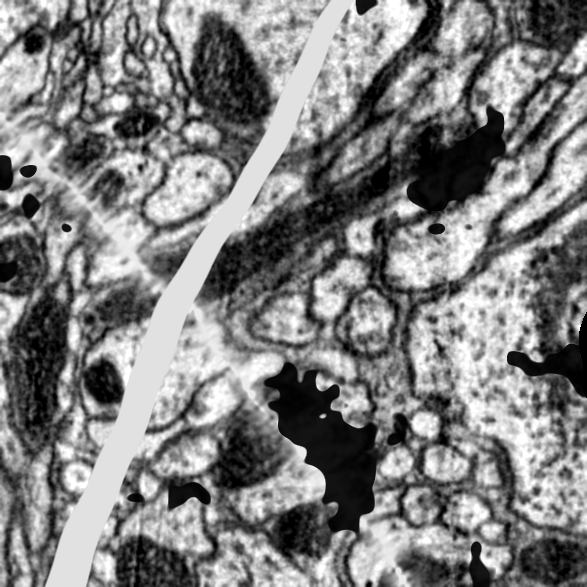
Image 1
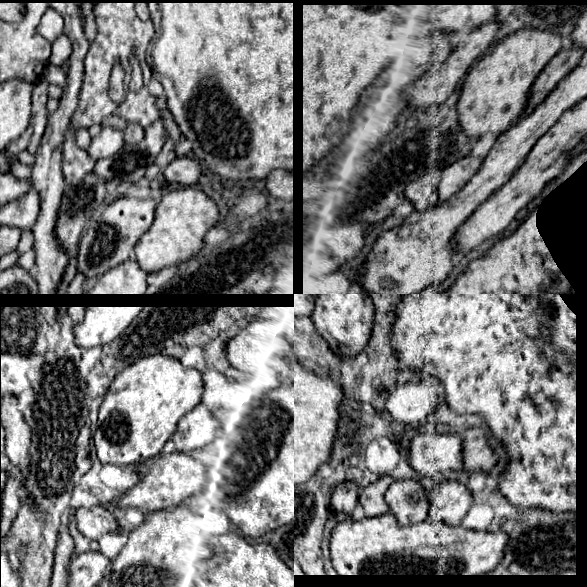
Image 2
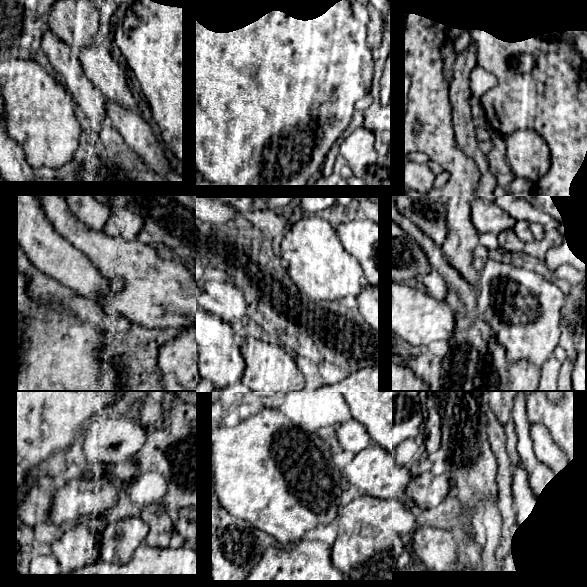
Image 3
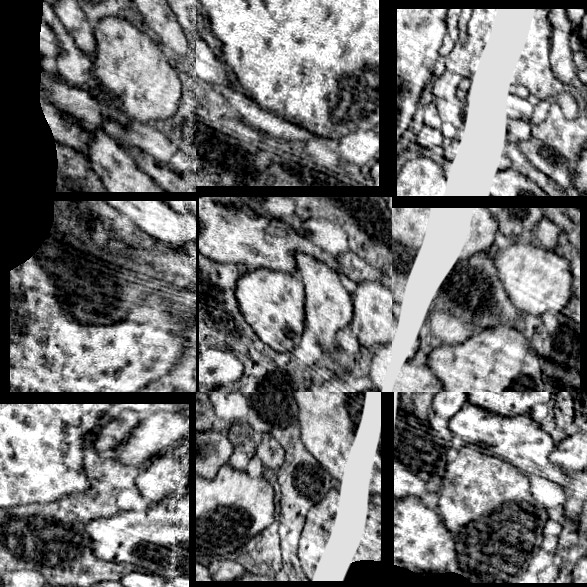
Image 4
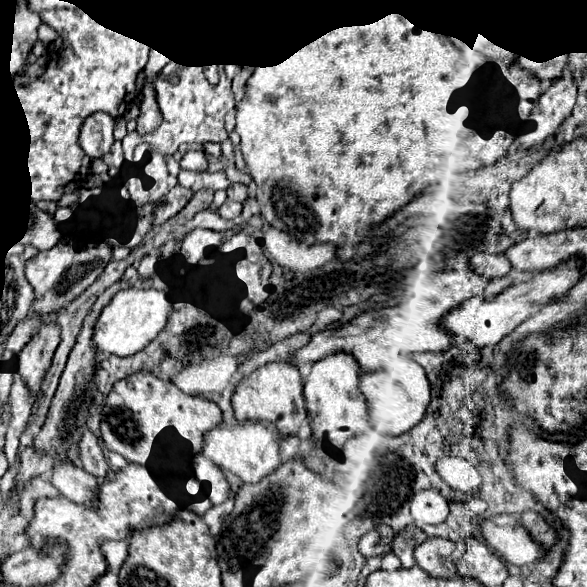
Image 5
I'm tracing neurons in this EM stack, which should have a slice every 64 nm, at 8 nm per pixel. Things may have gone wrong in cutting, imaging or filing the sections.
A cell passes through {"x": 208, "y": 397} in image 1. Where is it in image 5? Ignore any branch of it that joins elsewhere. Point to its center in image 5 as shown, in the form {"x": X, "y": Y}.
{"x": 216, "y": 487}

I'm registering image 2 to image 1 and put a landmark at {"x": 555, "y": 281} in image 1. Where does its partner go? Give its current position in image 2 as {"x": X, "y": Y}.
{"x": 535, "y": 269}

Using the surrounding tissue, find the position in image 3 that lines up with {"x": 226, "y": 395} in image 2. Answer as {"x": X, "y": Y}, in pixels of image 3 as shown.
{"x": 321, "y": 404}

